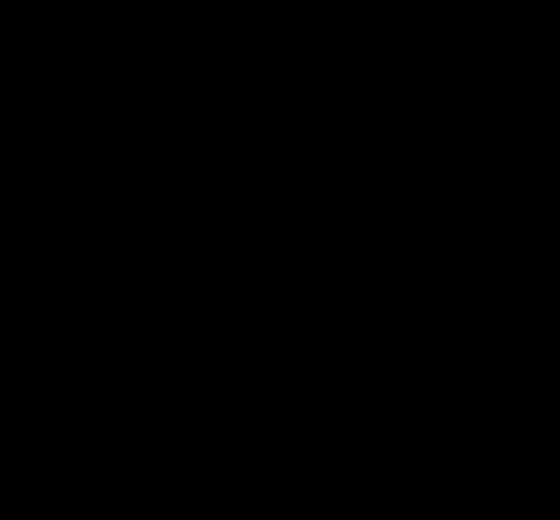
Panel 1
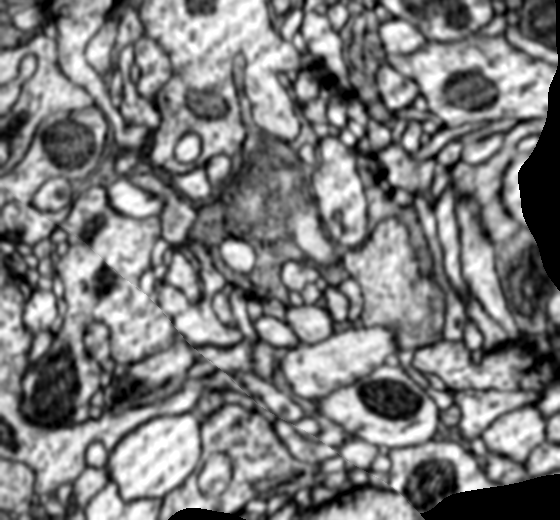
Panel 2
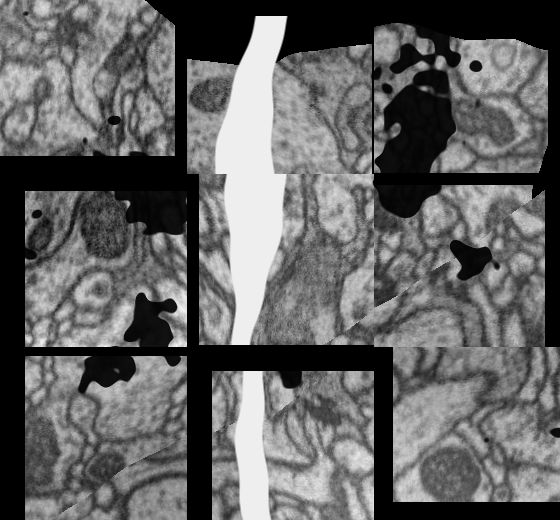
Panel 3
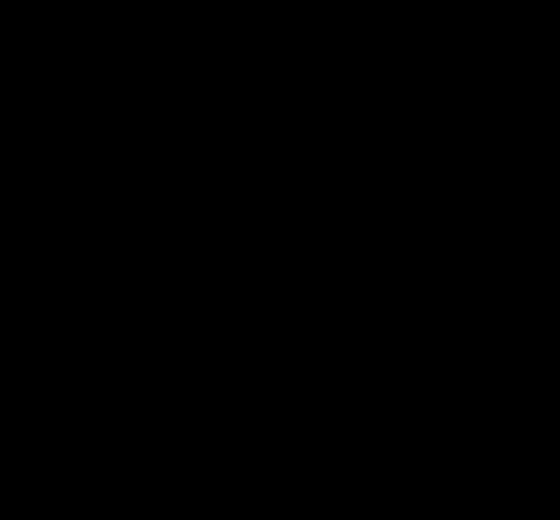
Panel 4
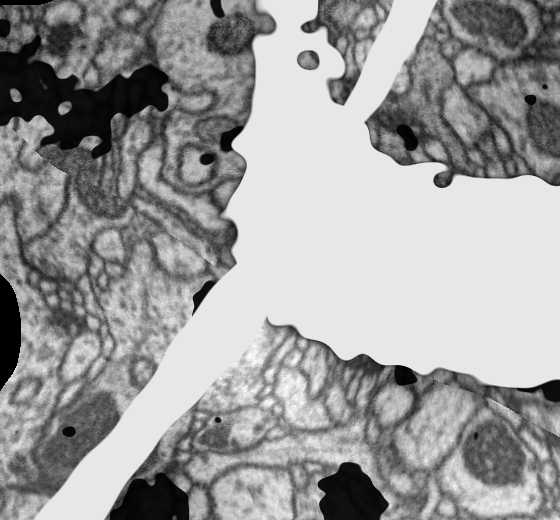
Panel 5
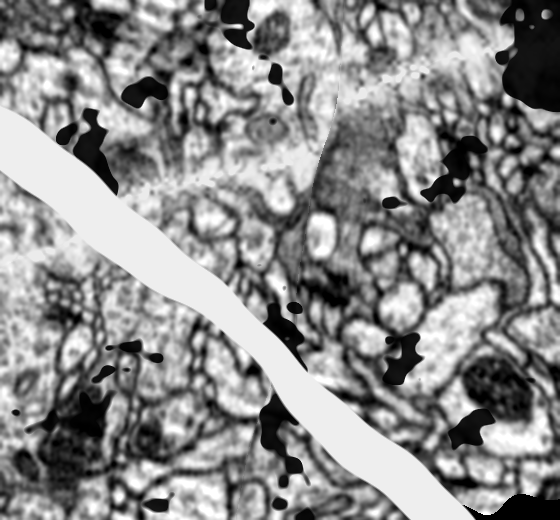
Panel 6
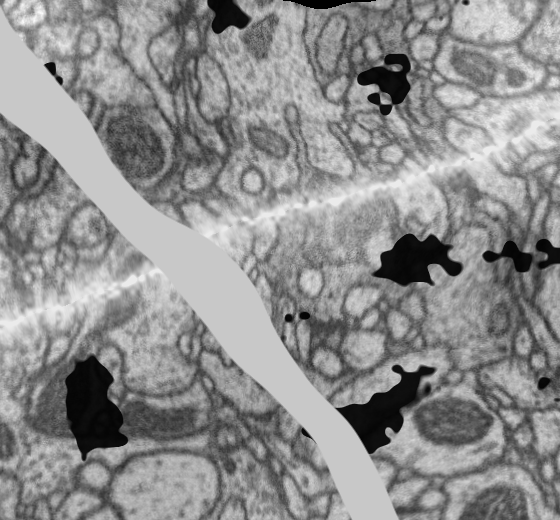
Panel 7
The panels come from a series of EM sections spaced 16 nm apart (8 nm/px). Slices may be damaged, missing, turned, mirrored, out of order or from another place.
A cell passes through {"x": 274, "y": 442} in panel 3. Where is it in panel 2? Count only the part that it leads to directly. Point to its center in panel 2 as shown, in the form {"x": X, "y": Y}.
{"x": 198, "y": 321}

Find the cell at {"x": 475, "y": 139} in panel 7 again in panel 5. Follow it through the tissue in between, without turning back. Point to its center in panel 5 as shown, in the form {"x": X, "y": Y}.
{"x": 467, "y": 120}

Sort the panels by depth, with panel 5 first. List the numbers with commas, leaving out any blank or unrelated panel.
5, 6, 3, 2, 7

